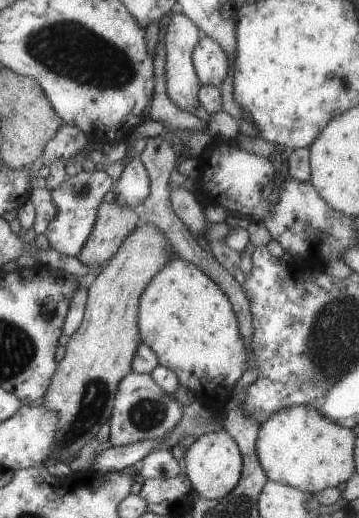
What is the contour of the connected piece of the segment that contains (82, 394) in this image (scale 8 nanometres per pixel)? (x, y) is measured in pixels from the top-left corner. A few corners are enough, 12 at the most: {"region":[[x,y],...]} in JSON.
{"region":[[138,225],[88,287],[38,402],[57,417],[45,465],[110,418],[140,343],[138,300],[168,263]]}

